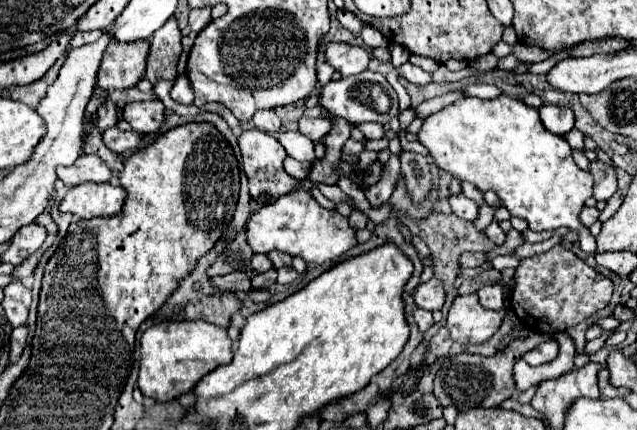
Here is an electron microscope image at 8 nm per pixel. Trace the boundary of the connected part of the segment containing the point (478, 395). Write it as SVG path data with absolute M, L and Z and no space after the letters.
M529 331L527 337L510 341L508 347L504 351L500 351L498 355L494 355L494 357L460 353L460 355L452 355L452 357L444 359L440 363L440 369L436 371L436 379L434 379L434 395L436 395L436 399L444 407L454 405L458 411L468 411L468 409L474 409L474 407L498 407L504 399L508 399L508 397L512 397L516 393L514 379L512 379L514 363L524 353L551 338L552 336L547 333Z

